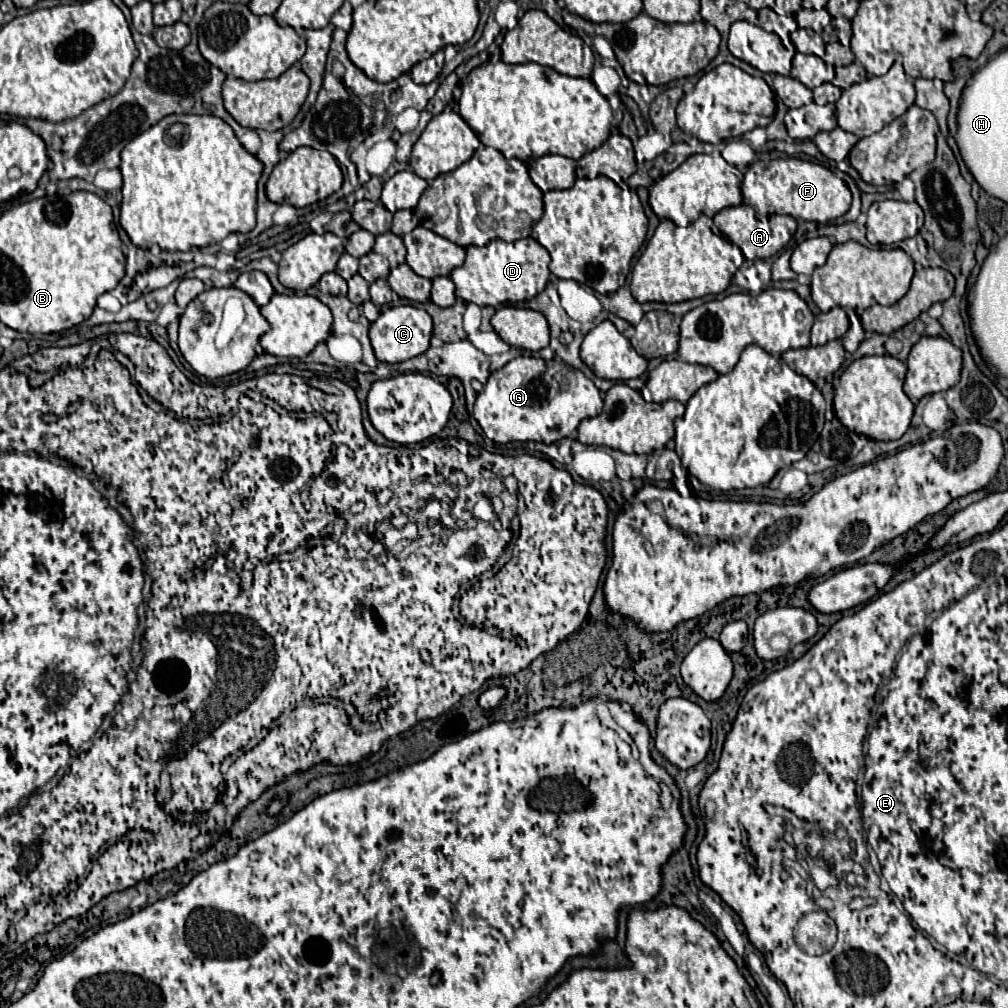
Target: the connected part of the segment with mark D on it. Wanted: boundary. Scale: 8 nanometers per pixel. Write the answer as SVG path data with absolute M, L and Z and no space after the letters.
M500 238L490 240L486 246L468 246L466 262L454 268L450 278L456 284L456 296L478 306L502 306L516 304L534 298L548 284L550 254L534 238L520 238L516 242L504 242Z

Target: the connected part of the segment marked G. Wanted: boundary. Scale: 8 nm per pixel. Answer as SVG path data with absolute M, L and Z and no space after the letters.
M518 356L490 374L474 404L474 418L494 442L544 442L554 444L576 432L584 418L602 412L602 396L590 378L560 360Z

